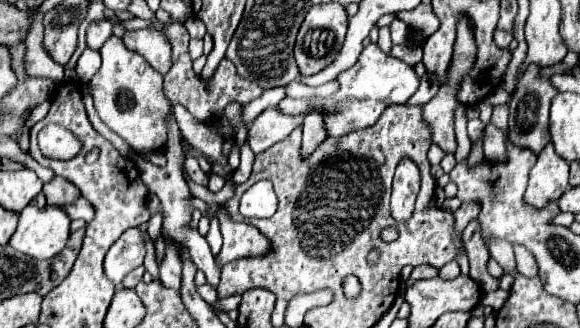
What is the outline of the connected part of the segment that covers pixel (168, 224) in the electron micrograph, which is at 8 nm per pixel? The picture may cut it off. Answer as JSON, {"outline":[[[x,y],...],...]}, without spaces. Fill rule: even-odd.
{"outline":[[[170,114],[170,130],[168,130],[168,144],[166,144],[166,156],[168,156],[168,164],[164,168],[156,168],[156,171],[151,171],[151,162],[138,157],[135,164],[140,172],[142,182],[148,186],[150,192],[154,192],[158,198],[160,198],[160,204],[162,204],[162,212],[164,212],[164,222],[162,222],[162,234],[174,238],[176,242],[184,244],[190,252],[190,258],[192,262],[206,274],[206,280],[210,284],[216,284],[218,286],[218,280],[220,280],[220,272],[216,272],[216,264],[214,264],[214,254],[206,242],[206,238],[198,232],[198,230],[192,230],[190,228],[190,220],[192,220],[192,210],[202,210],[202,214],[206,214],[206,202],[202,202],[200,198],[194,198],[190,188],[188,188],[188,182],[184,178],[184,152],[182,152],[182,146],[180,146],[180,130],[178,130],[178,124],[174,120],[174,116]]]}

